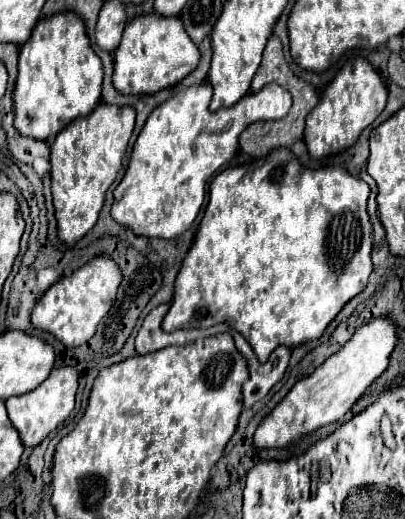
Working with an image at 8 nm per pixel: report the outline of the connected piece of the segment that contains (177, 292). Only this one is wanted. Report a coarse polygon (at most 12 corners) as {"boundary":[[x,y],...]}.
{"boundary":[[288,148],[210,184],[162,328],[260,362],[372,272],[368,184]]}

